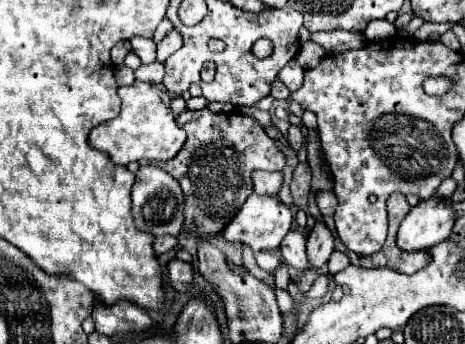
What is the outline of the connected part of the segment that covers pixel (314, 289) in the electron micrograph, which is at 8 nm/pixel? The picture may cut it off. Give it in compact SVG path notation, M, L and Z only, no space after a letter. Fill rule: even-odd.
M319 276L307 293L309 298L322 298L329 292L330 279L328 276Z

